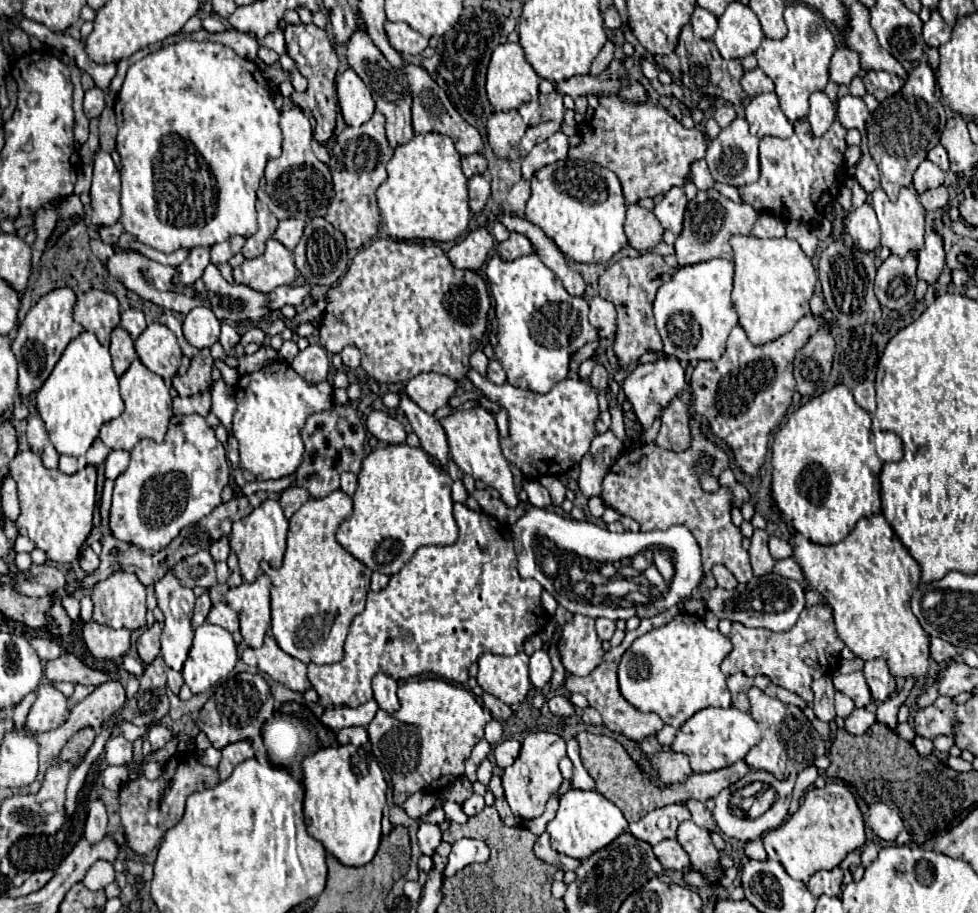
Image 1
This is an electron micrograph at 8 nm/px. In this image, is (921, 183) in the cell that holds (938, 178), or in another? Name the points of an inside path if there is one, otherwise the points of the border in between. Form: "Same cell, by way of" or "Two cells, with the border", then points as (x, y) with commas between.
Same cell, by way of (921, 179)

